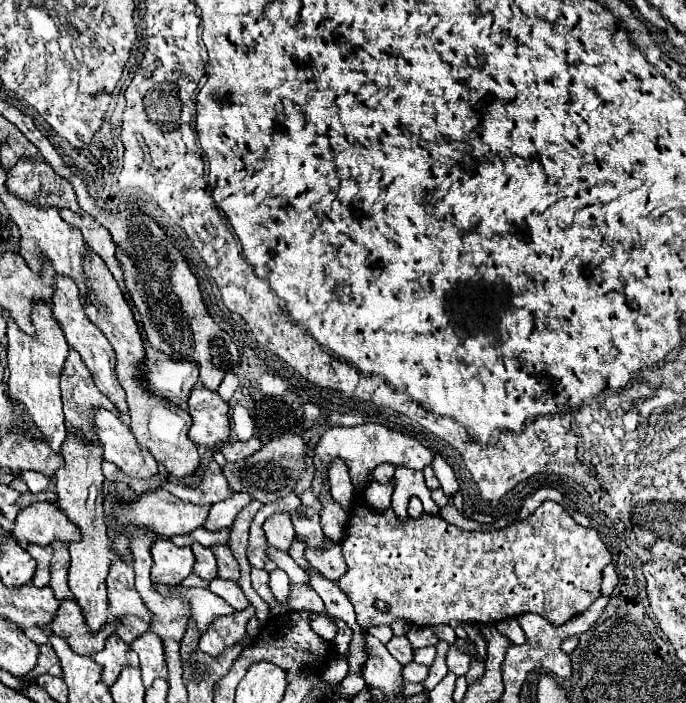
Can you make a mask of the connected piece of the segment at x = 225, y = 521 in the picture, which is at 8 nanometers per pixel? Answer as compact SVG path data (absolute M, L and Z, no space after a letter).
M235 494L233 498L221 502L221 504L213 504L209 518L205 522L207 530L221 530L221 528L229 528L235 520L235 516L251 502L253 498L249 494Z

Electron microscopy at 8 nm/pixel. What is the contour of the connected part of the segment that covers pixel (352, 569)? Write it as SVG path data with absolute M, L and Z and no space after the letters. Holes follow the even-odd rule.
M543 502L527 520L493 532L465 532L447 524L439 514L423 514L419 520L409 518L401 522L393 510L377 512L365 504L355 504L341 548L347 574L341 576L339 586L349 594L361 628L391 624L397 618L415 626L449 624L449 620L493 624L525 612L541 614L553 626L561 626L585 612L601 596L601 574L611 562L611 554L599 532L577 524L555 502ZM377 600L387 604L387 612L375 608Z

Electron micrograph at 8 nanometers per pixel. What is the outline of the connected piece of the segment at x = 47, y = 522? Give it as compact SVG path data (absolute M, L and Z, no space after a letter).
M35 502L29 508L23 508L15 518L11 536L17 542L27 540L39 546L49 546L57 538L63 542L81 540L75 524L65 516L65 512L61 512L57 504L51 502Z

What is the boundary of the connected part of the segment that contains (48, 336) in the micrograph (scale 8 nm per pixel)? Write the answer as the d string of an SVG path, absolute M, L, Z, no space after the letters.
M35 304L33 308L33 326L35 326L35 336L27 336L17 328L17 324L7 318L7 366L9 366L9 398L23 406L23 410L29 414L33 420L35 428L41 432L43 440L49 442L53 452L61 450L61 444L67 438L65 430L65 420L63 420L63 402L61 402L61 392L59 392L59 378L63 364L69 356L69 346L65 344L65 336L61 328L57 328L57 322L53 320L53 312L49 304Z

